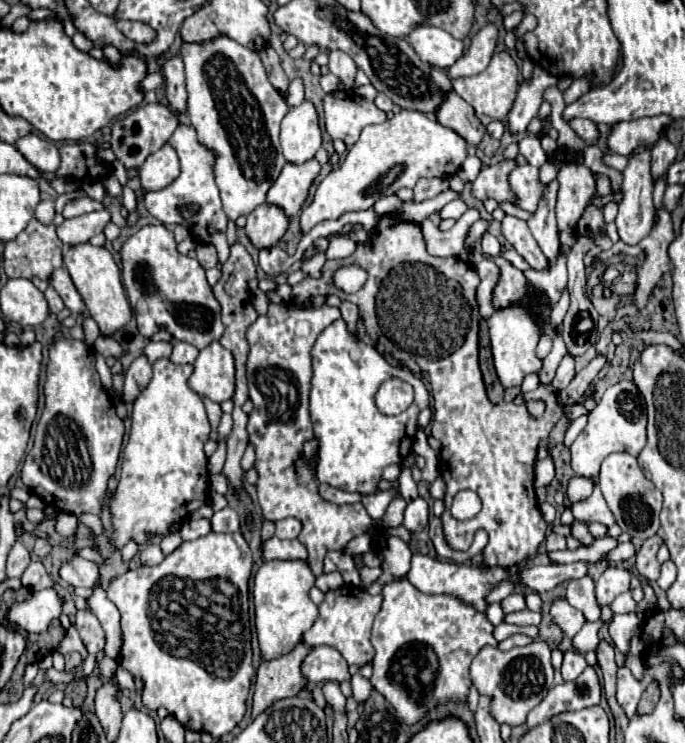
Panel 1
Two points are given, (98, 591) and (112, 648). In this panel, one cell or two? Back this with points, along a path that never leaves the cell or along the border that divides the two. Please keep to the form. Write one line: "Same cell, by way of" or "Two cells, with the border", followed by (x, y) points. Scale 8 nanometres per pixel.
Same cell, by way of (111, 620)

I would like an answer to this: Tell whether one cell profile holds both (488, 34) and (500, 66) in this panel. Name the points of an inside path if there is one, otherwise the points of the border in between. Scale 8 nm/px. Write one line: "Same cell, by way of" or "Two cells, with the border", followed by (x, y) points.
Two cells, with the border (452, 80), (461, 77), (475, 76), (479, 73), (482, 73), (489, 66), (489, 63), (493, 58), (494, 52), (496, 52)

